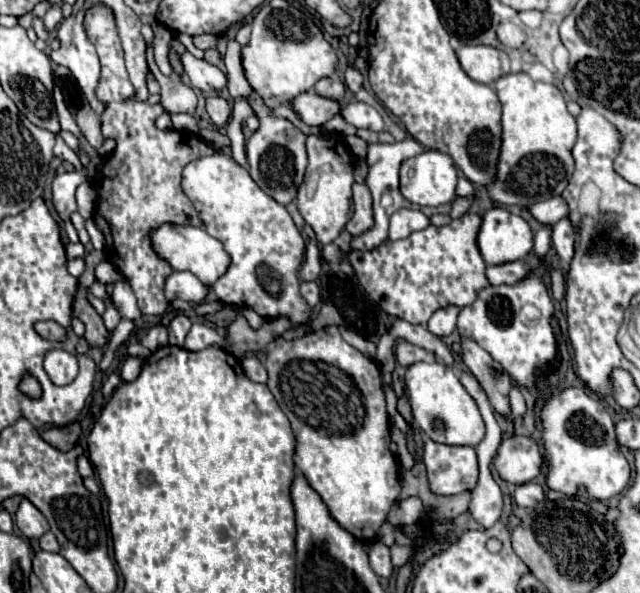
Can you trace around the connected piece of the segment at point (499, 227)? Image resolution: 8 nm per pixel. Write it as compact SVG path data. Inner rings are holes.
M496 207L482 215L478 247L486 265L518 261L532 253L534 233L520 215Z

